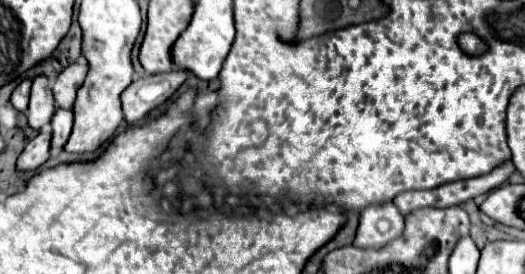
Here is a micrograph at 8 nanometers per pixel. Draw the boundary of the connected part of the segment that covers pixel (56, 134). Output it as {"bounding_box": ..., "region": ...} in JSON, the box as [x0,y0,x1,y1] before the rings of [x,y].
{"bounding_box":[52,110,72,150],"region":[[[56,110],[52,118],[52,150],[58,150],[66,144],[70,130],[72,130],[72,112],[70,110]]]}

